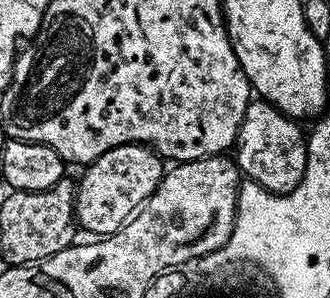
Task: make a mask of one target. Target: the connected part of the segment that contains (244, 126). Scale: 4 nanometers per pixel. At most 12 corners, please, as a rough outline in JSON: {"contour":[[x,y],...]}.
{"contour":[[249,101],[234,146],[241,174],[294,191],[305,130],[269,101]]}

